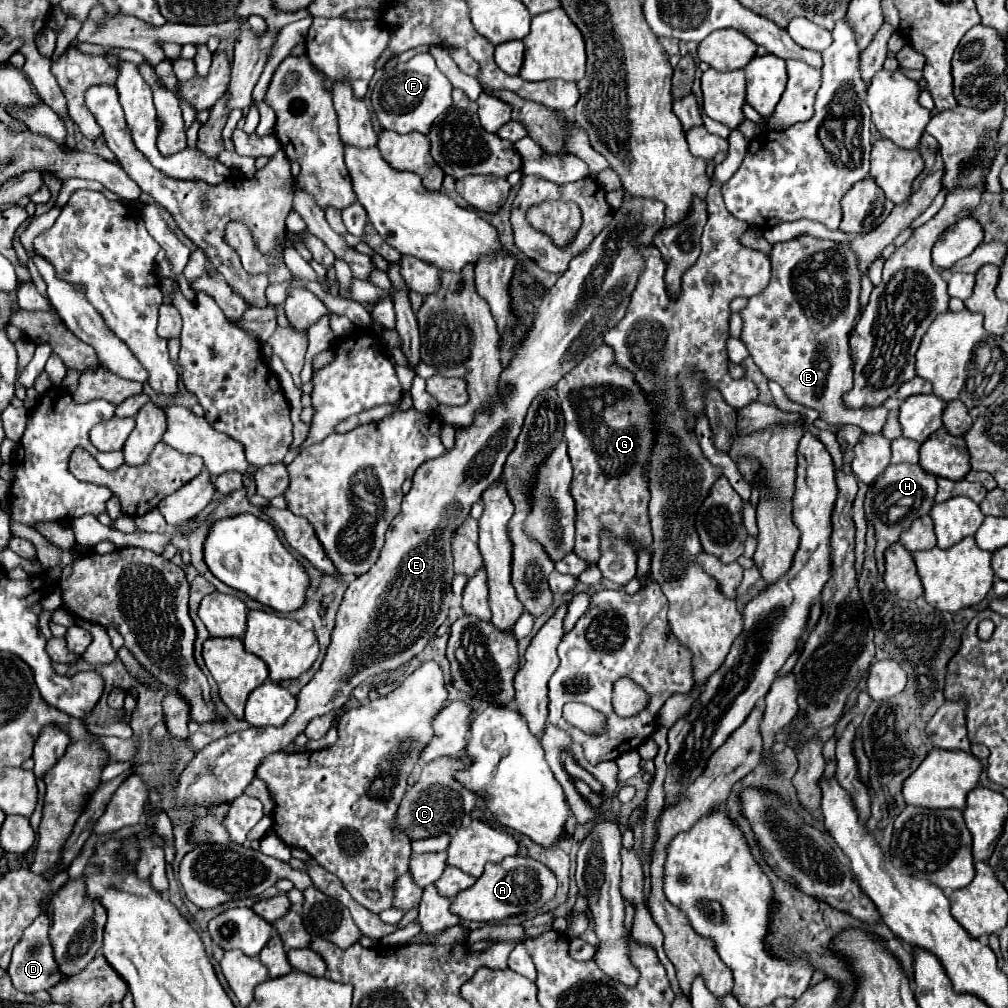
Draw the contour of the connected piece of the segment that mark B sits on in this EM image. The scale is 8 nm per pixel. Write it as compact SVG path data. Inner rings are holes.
M803 234L789 242L773 244L769 252L771 260L771 282L769 286L749 298L747 308L741 310L743 316L743 334L741 340L747 344L753 362L761 368L761 372L777 382L785 394L809 408L819 412L821 420L829 424L841 422L869 422L869 432L881 432L887 422L889 410L849 410L843 404L843 394L853 386L853 362L849 356L849 334L853 330L855 318L859 314L859 294L861 294L861 278L859 262L851 248L841 246L833 240L813 238Z

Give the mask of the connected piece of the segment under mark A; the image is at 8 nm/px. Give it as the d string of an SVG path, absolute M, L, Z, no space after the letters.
M507 856L497 864L487 864L483 876L477 878L471 888L459 892L453 898L451 912L461 916L465 922L501 922L509 916L539 912L553 900L549 898L551 892L557 892L557 878L545 864L533 858Z

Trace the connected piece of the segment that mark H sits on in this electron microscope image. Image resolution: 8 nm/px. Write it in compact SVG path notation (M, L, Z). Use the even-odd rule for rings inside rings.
M891 464L883 476L879 476L879 480L875 480L875 484L869 486L869 492L865 496L865 516L867 520L871 520L871 524L875 526L875 538L877 538L877 548L875 548L875 556L877 556L877 568L879 574L883 574L885 570L885 548L889 548L891 544L899 542L899 536L903 530L907 530L911 526L913 520L929 514L929 510L933 508L933 498L937 492L937 476L931 476L927 472L923 472L923 468L919 468L919 464ZM897 506L903 508L905 514L899 520L891 520L889 518L889 510Z

